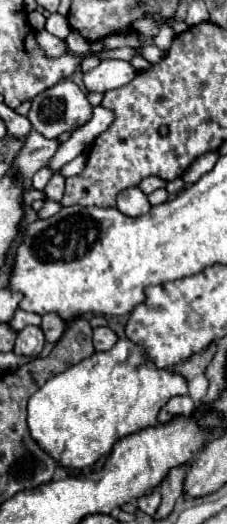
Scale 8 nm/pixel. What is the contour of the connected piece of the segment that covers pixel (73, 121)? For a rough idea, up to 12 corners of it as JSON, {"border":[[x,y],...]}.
{"border":[[69,79],[31,99],[27,119],[47,139],[85,125],[93,109]]}

